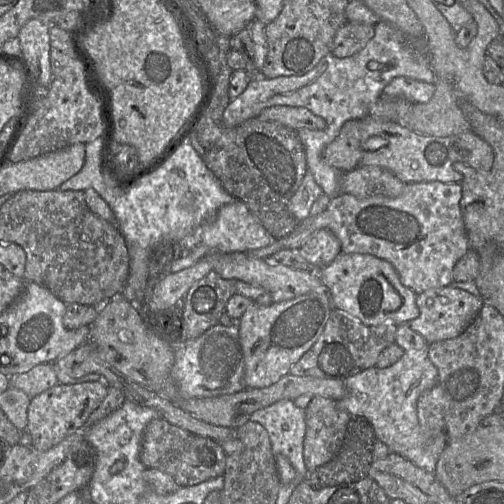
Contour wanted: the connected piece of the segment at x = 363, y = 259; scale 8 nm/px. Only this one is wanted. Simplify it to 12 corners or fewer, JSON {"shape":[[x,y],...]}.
{"shape":[[341,252],[317,271],[334,308],[409,324],[417,293],[393,265]]}

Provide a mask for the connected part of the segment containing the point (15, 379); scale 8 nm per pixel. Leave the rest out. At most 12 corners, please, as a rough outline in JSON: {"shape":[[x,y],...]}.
{"shape":[[53,363],[10,376],[9,383],[32,398],[59,381]]}

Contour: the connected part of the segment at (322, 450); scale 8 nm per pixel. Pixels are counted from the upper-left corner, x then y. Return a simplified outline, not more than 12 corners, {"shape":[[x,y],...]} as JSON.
{"shape":[[315,396],[305,409],[308,470],[340,451],[352,416]]}

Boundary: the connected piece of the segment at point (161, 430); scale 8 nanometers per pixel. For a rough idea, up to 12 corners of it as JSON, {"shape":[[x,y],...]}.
{"shape":[[161,416],[146,426],[140,460],[179,487],[222,476],[221,443]]}

